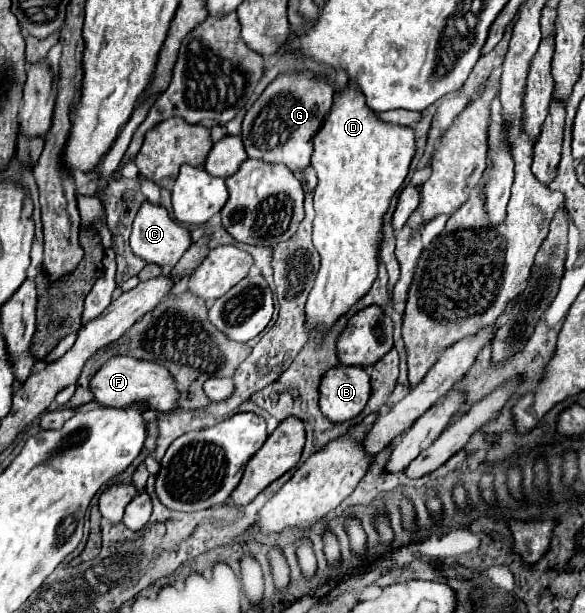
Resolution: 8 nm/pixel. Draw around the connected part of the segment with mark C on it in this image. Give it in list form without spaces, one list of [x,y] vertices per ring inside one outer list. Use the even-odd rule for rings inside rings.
[[[149,201],[143,203],[143,207],[139,209],[133,221],[133,231],[131,231],[131,251],[137,257],[141,257],[147,263],[155,263],[155,265],[171,269],[181,259],[181,255],[189,249],[189,245],[191,245],[189,231],[177,221],[173,221],[165,207],[151,205]]]

